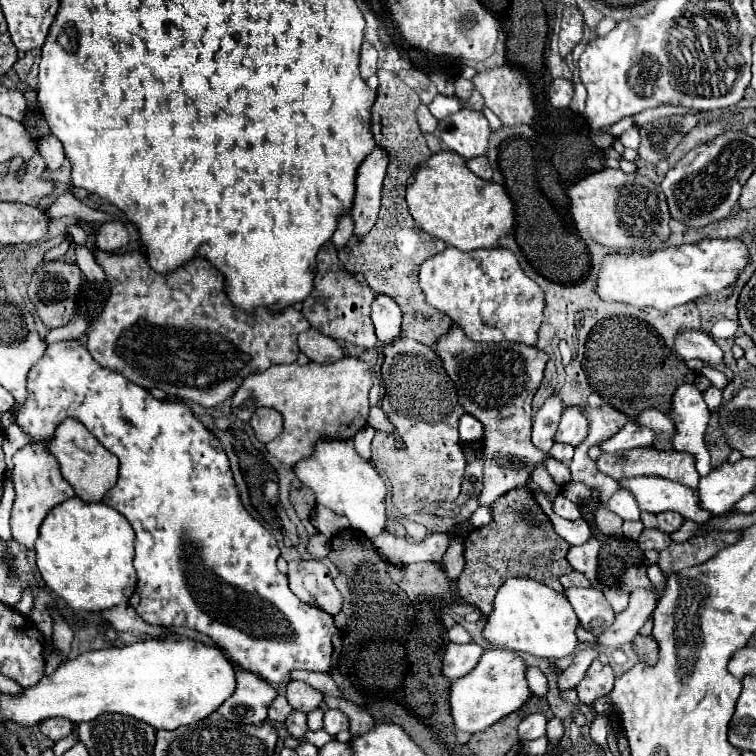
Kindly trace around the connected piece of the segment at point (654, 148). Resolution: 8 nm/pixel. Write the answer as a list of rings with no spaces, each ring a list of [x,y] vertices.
[[[693,114],[685,116],[669,116],[659,118],[655,122],[649,122],[641,126],[641,146],[639,146],[639,158],[659,164],[665,160],[681,142],[681,138],[691,132],[697,126],[699,118]]]

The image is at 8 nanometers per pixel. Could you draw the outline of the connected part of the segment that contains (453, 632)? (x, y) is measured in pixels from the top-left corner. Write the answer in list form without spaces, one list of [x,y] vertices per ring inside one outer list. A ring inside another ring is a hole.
[[[453,624],[449,630],[449,640],[457,642],[457,644],[465,644],[465,642],[471,642],[471,636],[461,624]]]

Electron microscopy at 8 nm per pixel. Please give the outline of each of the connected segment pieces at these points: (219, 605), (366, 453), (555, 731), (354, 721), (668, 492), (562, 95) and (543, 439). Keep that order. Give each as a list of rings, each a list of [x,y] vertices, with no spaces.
[[[63,340],[63,342],[53,342],[45,348],[45,354],[41,356],[41,360],[37,360],[33,364],[33,368],[27,374],[27,398],[23,402],[23,406],[19,408],[17,416],[15,416],[15,424],[31,438],[31,442],[49,442],[55,436],[57,426],[67,420],[79,420],[109,452],[113,452],[121,466],[119,466],[119,480],[117,484],[109,490],[109,494],[105,496],[105,504],[115,508],[117,512],[121,512],[131,528],[135,530],[135,570],[137,570],[137,588],[135,594],[131,596],[129,604],[137,610],[137,614],[149,622],[149,624],[163,624],[163,626],[185,626],[185,628],[193,628],[199,630],[207,636],[211,636],[227,654],[233,662],[237,662],[241,668],[251,670],[253,674],[269,680],[269,682],[279,682],[279,684],[287,684],[289,672],[291,670],[313,670],[313,672],[329,672],[339,658],[339,650],[341,650],[341,632],[337,630],[337,626],[333,624],[333,618],[323,612],[321,608],[313,608],[309,604],[303,604],[287,586],[287,576],[281,574],[277,570],[277,558],[279,558],[279,546],[275,542],[275,538],[245,510],[245,506],[241,504],[235,480],[233,480],[233,472],[229,468],[229,458],[219,442],[219,438],[207,430],[191,412],[191,408],[185,402],[165,402],[165,400],[157,400],[155,396],[151,396],[149,390],[129,382],[127,378],[123,378],[119,372],[103,368],[99,362],[95,362],[87,348],[79,342],[79,340]]]
[[[367,426],[367,428],[363,428],[361,432],[357,432],[357,436],[353,438],[353,442],[355,442],[355,446],[357,446],[357,452],[359,452],[365,460],[369,460],[369,456],[371,456],[371,440],[373,440],[373,434],[375,434],[375,428]]]
[[[551,718],[551,720],[547,722],[547,738],[549,738],[549,742],[557,744],[557,742],[561,740],[561,736],[563,736],[563,720]]]
[[[325,694],[325,704],[327,708],[337,708],[341,710],[343,714],[347,714],[349,718],[349,732],[357,738],[357,736],[363,736],[367,734],[371,728],[373,728],[373,718],[371,714],[365,712],[365,708],[361,708],[359,704],[353,704],[351,700],[345,700],[345,698],[337,698],[337,696],[331,696],[331,694]]]
[[[635,478],[635,480],[625,480],[625,484],[619,482],[621,488],[627,488],[635,498],[637,498],[637,504],[641,510],[645,512],[665,512],[665,510],[673,510],[673,512],[679,512],[683,518],[687,520],[693,520],[693,522],[707,522],[711,516],[709,512],[705,512],[699,504],[699,496],[693,488],[685,488],[683,484],[677,484],[677,482],[671,482],[671,480],[661,480],[661,478]]]
[[[555,78],[549,86],[547,96],[553,108],[567,108],[573,98],[573,82],[565,78]]]
[[[553,394],[545,400],[545,404],[537,410],[533,418],[533,444],[543,452],[549,452],[549,448],[553,446],[553,436],[557,432],[563,410],[565,410],[563,400]]]

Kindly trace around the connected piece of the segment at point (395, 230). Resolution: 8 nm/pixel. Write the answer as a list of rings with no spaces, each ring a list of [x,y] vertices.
[[[379,70],[377,74],[379,74],[379,90],[377,90],[377,100],[371,108],[371,130],[377,146],[383,148],[389,156],[387,174],[383,180],[381,212],[377,224],[371,228],[369,234],[365,234],[361,240],[353,236],[345,247],[339,248],[339,260],[349,272],[363,274],[365,282],[375,292],[379,294],[385,292],[387,296],[395,296],[397,304],[403,310],[403,324],[401,324],[403,336],[435,348],[437,340],[449,332],[453,322],[435,308],[429,308],[429,304],[425,304],[425,294],[419,288],[417,272],[427,258],[443,252],[447,246],[443,240],[431,238],[415,224],[405,202],[405,188],[409,176],[413,174],[413,170],[421,160],[429,160],[431,156],[425,136],[417,124],[417,108],[421,100],[419,94],[411,90],[395,72]]]

